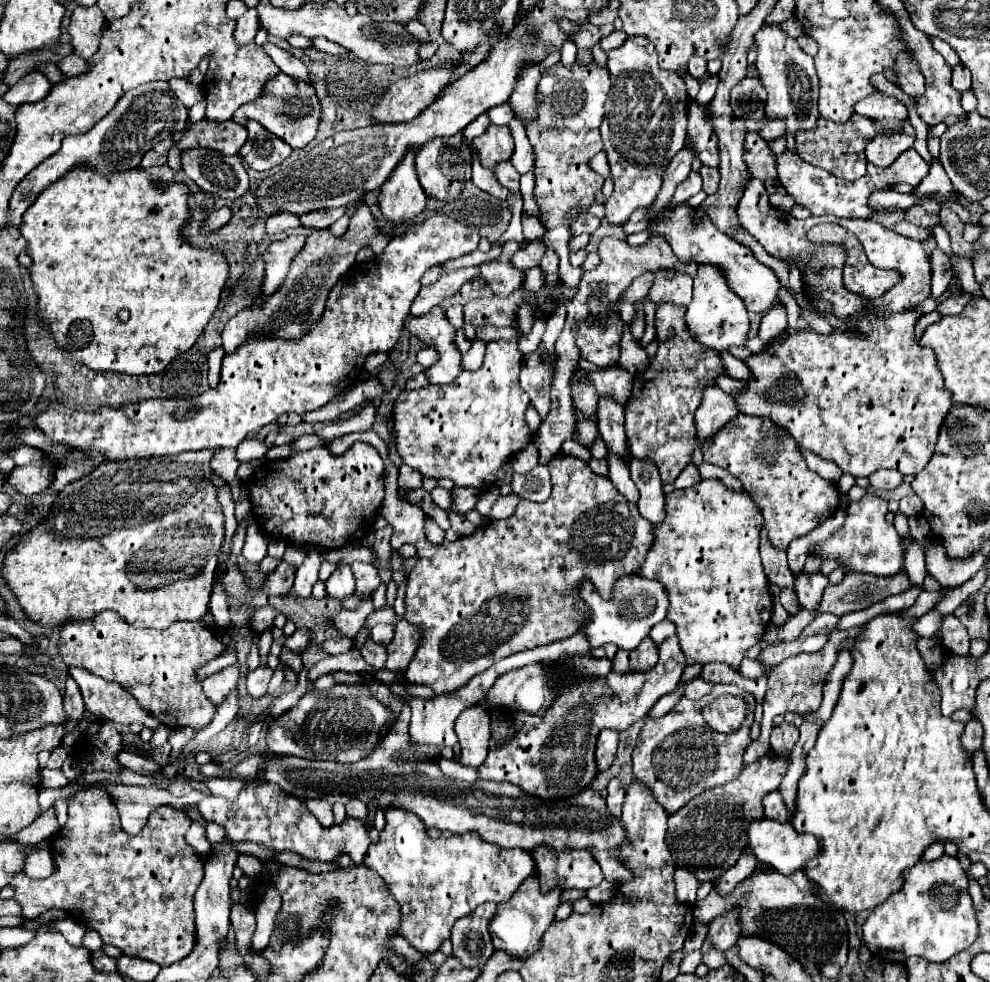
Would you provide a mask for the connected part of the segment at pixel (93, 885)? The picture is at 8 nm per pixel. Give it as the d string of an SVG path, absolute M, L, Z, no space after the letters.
M102 788L78 792L68 806L68 822L52 838L54 872L44 880L30 880L24 874L16 874L10 880L14 888L14 900L22 906L22 916L38 918L50 908L62 908L84 928L94 928L104 944L118 946L126 956L170 966L194 948L194 892L202 882L204 864L200 856L186 844L184 834L192 820L184 810L162 806L148 818L146 828L132 836L120 828L116 806Z

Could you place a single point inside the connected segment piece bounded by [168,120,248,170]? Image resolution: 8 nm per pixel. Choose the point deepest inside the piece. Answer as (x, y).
(228, 137)

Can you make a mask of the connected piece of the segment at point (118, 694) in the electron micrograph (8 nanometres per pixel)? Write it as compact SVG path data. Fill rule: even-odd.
M70 666L68 674L78 682L86 710L92 712L96 718L114 722L118 726L140 722L152 732L160 726L160 722L152 714L148 714L134 700L134 696L128 690L124 690L120 684L106 682L100 676L94 676L78 666Z

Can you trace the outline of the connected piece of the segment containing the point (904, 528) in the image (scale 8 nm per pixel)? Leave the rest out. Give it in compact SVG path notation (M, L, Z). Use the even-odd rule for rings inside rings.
M900 510L896 512L896 518L894 518L894 526L896 526L896 530L898 530L900 538L902 538L902 544L906 546L906 536L910 534L910 530L908 530L908 518L906 518L906 514L902 514Z

